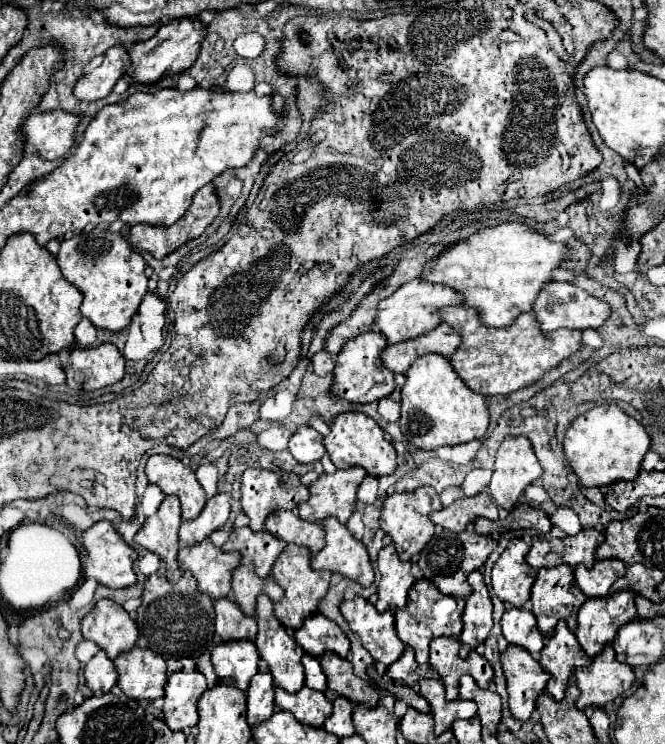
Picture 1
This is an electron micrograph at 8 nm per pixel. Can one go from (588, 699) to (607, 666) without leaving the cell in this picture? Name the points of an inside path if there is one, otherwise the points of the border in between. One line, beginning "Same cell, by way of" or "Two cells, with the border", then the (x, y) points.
Same cell, by way of (595, 684)

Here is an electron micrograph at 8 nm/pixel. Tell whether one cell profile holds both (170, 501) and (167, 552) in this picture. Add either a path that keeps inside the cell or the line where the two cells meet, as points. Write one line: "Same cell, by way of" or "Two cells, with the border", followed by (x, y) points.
Same cell, by way of (165, 509)

